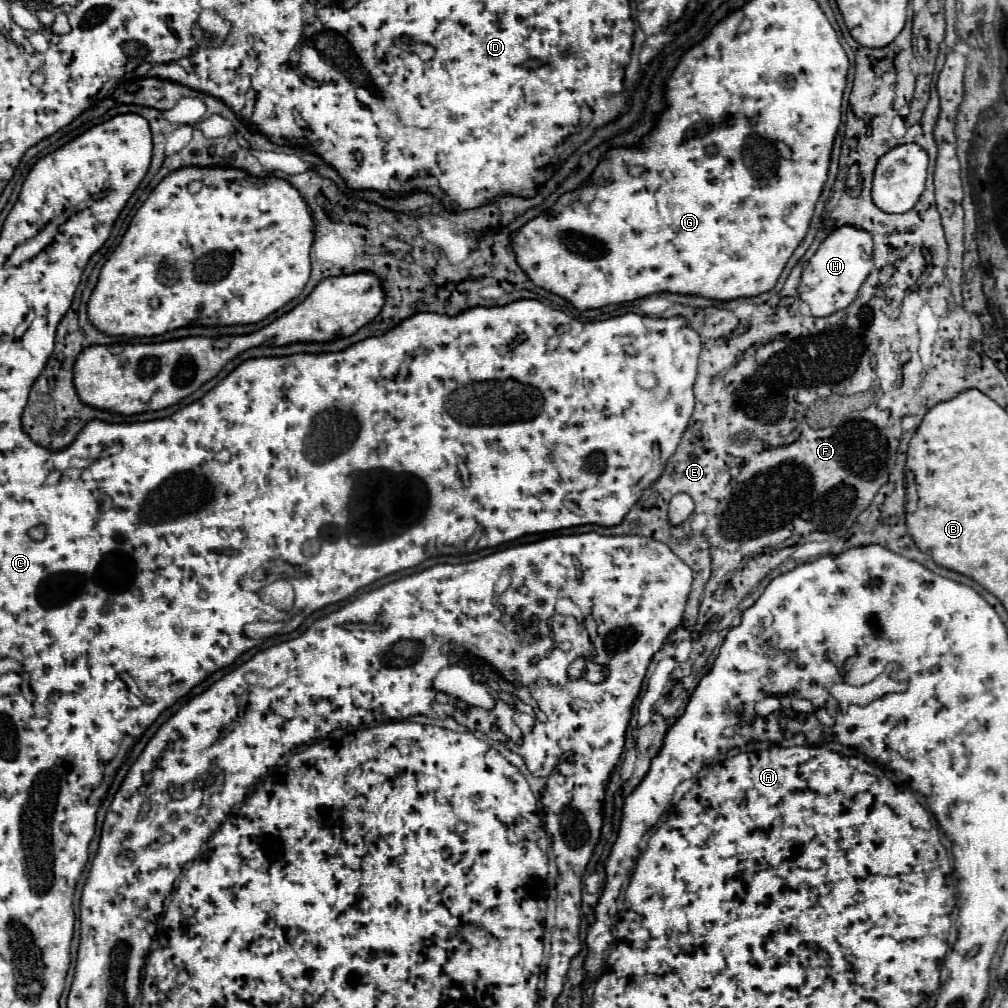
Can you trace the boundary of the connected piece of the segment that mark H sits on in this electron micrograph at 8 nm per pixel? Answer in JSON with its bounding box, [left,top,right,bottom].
[799,225,873,317]

